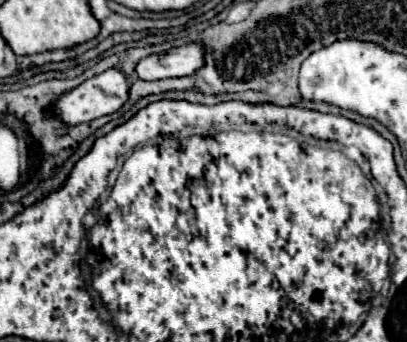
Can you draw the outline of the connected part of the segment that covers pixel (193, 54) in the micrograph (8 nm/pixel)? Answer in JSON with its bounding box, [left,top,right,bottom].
[136,42,206,80]

